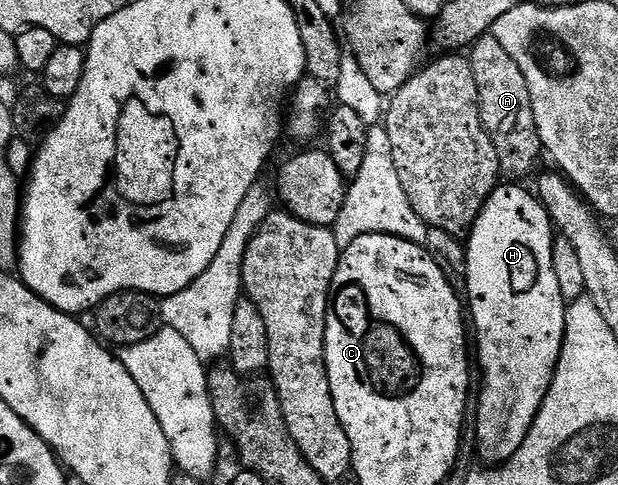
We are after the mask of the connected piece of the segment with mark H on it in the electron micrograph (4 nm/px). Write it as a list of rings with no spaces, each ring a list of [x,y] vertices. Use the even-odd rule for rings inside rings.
[[[501,183],[484,203],[476,225],[466,237],[466,308],[474,329],[474,352],[480,355],[478,368],[483,372],[476,455],[481,461],[484,459],[483,463],[488,466],[506,463],[518,452],[522,442],[526,442],[526,434],[530,434],[530,426],[540,413],[542,402],[550,390],[550,382],[564,345],[566,303],[559,290],[551,257],[554,241],[552,219],[539,199],[529,189],[528,192],[519,183]]]

